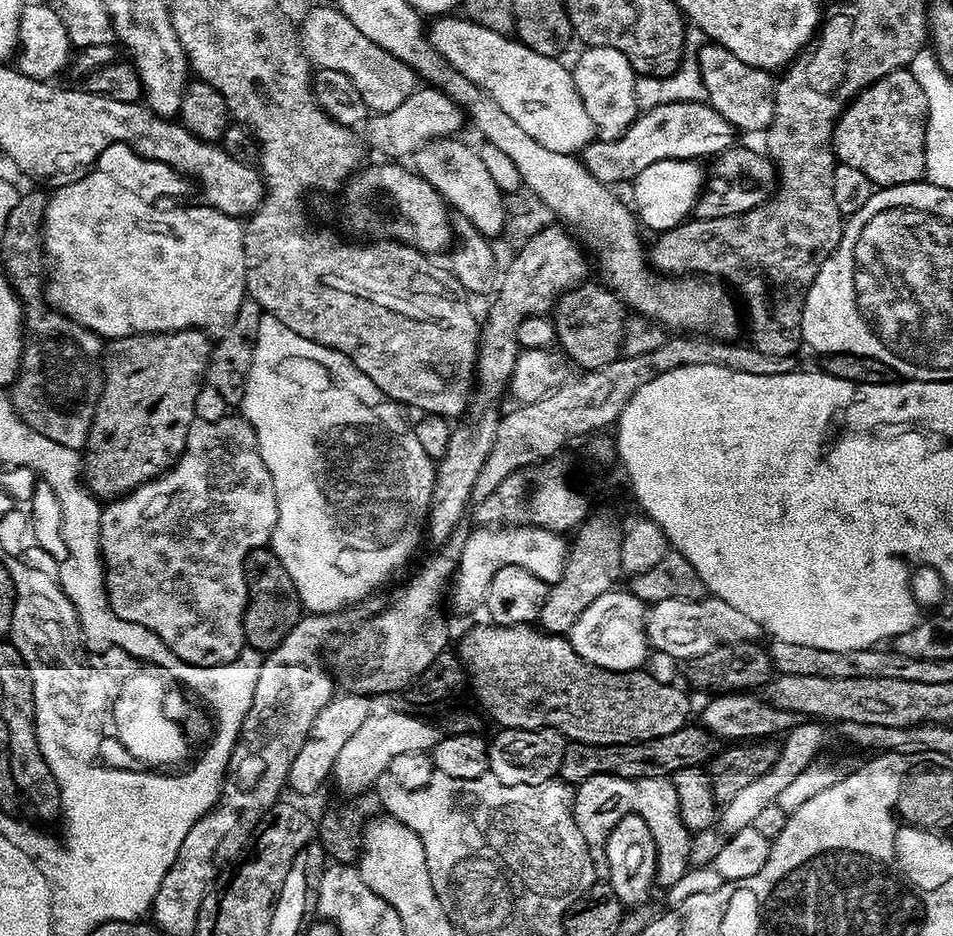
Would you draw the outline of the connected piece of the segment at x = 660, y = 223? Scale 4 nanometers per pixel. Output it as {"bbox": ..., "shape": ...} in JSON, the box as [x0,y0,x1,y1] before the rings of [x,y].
{"bbox":[632,160,706,234],"shape":[[[663,160],[654,162],[654,166],[646,166],[642,174],[632,181],[632,206],[637,221],[645,228],[659,234],[672,229],[686,220],[695,209],[696,200],[706,182],[706,172],[695,160]]]}

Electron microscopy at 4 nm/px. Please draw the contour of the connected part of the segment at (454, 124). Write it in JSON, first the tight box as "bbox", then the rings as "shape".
{"bbox":[368,86,466,158],"shape":[[[431,86],[417,87],[415,92],[402,102],[402,106],[389,112],[378,112],[371,117],[368,124],[368,140],[381,152],[384,158],[411,157],[423,144],[431,140],[452,138],[463,124],[466,124],[466,113],[445,92]]]}

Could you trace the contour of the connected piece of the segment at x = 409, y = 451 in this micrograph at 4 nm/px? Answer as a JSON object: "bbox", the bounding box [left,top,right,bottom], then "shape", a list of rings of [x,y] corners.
{"bbox":[242,314,436,614],"shape":[[[264,314],[261,315],[254,358],[248,371],[248,381],[244,387],[242,401],[243,419],[256,435],[256,445],[262,454],[262,462],[266,462],[266,470],[270,470],[270,478],[274,478],[274,494],[278,502],[278,522],[272,531],[270,547],[272,553],[286,566],[286,574],[294,582],[298,590],[301,605],[312,614],[337,614],[347,604],[356,604],[364,600],[379,584],[384,584],[412,555],[420,544],[420,536],[425,535],[428,507],[432,501],[432,487],[436,477],[434,461],[427,456],[426,450],[419,442],[417,429],[404,417],[405,409],[391,400],[346,354],[334,350],[330,346],[322,346],[318,342],[310,342],[310,338],[302,338],[302,334],[294,334],[290,326],[282,326],[278,318]]]}

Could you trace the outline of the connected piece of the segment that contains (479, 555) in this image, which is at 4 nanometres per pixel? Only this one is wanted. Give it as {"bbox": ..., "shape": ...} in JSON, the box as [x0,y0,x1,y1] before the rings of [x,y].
{"bbox":[450,522,569,612],"shape":[[[527,522],[521,523],[521,525],[521,528],[516,528],[517,526],[480,526],[477,527],[477,532],[469,531],[466,542],[462,546],[460,560],[456,564],[456,574],[452,577],[450,585],[450,600],[452,596],[452,604],[458,611],[468,612],[471,608],[476,607],[479,609],[485,603],[491,579],[504,566],[522,567],[530,574],[544,580],[549,586],[556,584],[558,578],[562,578],[562,570],[568,557],[569,541],[561,533],[551,532],[545,528],[534,528]]]}

